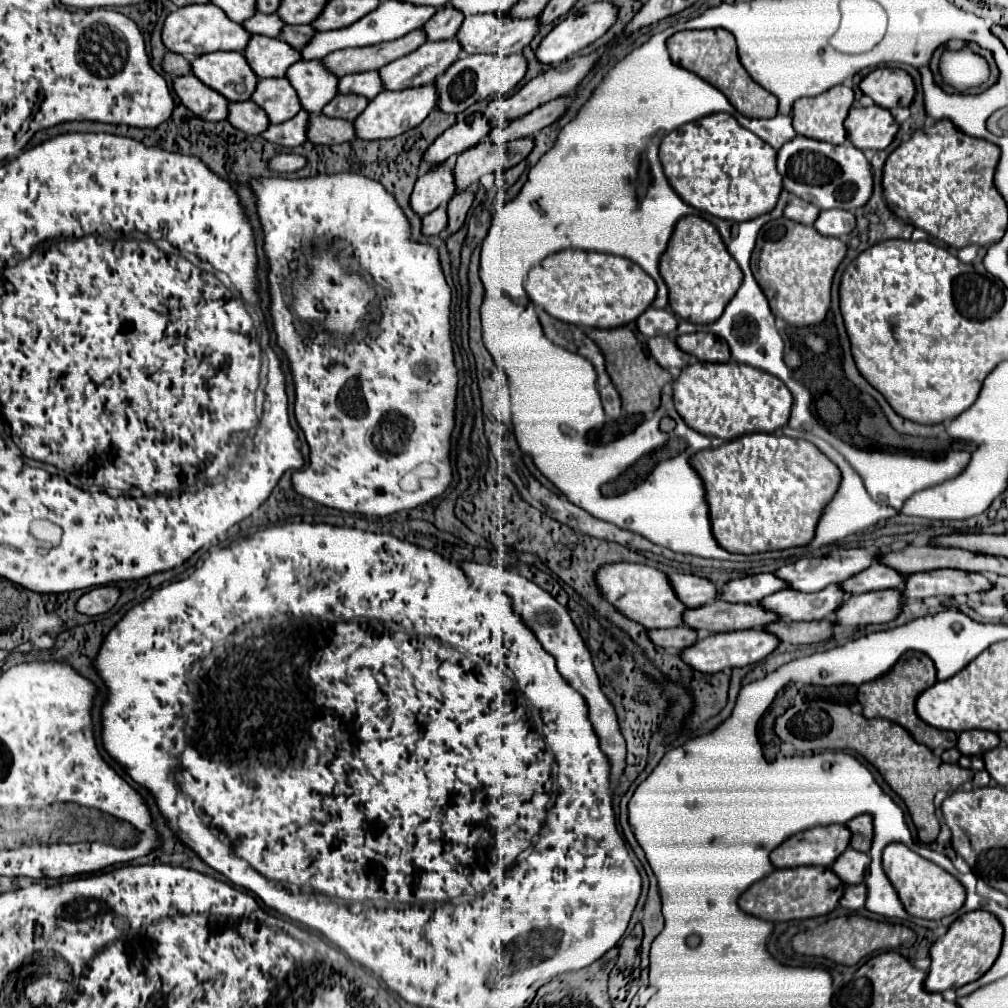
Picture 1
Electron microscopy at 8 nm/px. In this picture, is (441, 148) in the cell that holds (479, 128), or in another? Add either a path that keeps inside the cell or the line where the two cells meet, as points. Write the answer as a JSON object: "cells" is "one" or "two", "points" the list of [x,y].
{"cells":"one","points":[[471,135]]}

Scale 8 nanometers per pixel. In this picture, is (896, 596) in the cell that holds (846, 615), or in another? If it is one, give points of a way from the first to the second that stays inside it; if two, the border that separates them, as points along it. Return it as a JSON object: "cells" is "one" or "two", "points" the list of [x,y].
{"cells":"one","points":[[871,609]]}

